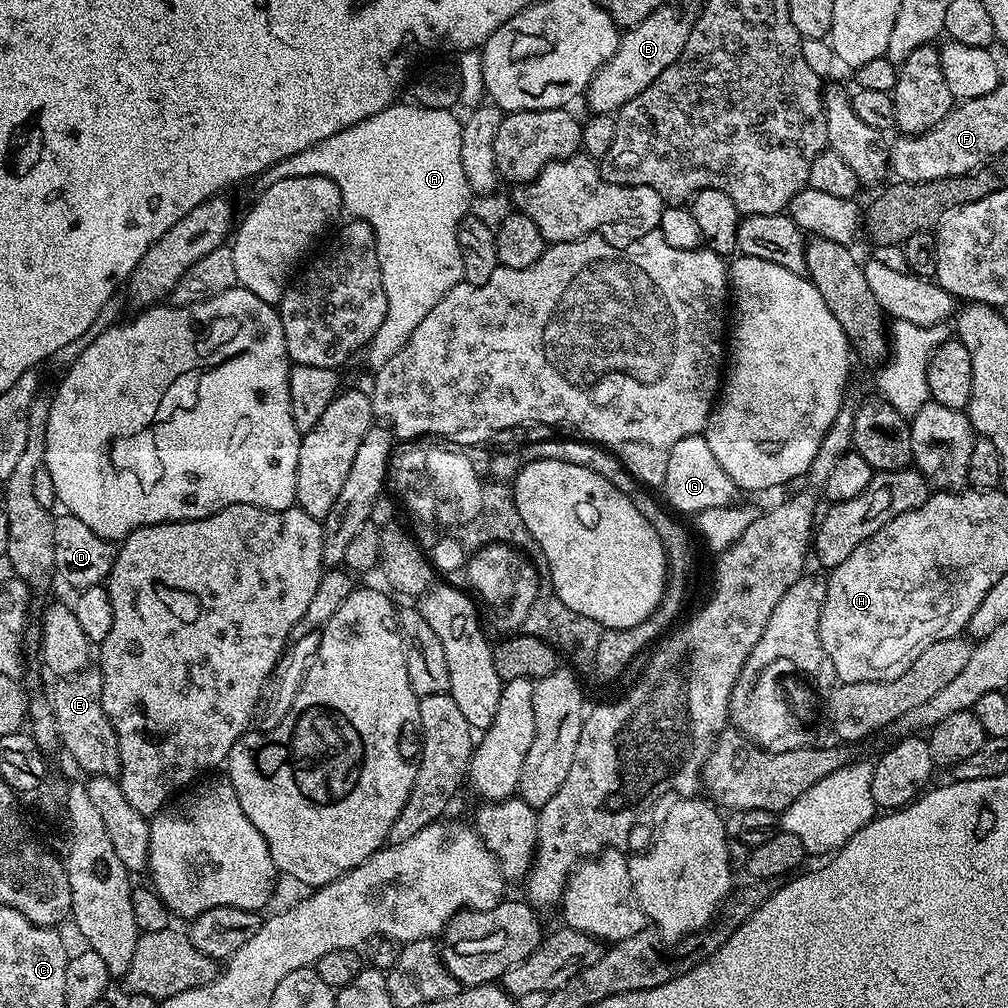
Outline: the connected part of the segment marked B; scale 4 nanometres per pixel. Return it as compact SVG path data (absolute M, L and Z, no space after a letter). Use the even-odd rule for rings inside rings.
M665 6L654 10L650 18L642 18L638 26L627 29L621 35L618 50L614 50L612 57L599 68L588 84L587 111L592 114L597 112L615 114L622 106L626 106L626 102L630 102L630 98L638 98L638 94L642 94L642 90L646 90L646 86L650 86L650 82L654 82L654 78L658 78L658 74L662 74L666 66L673 64L678 54L682 54L686 38L690 38L693 23L691 15L688 17L686 13L679 12L676 8Z

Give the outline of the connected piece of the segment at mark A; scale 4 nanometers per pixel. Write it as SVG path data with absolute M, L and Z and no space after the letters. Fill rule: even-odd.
M397 102L391 104L386 110L374 114L370 118L366 118L322 142L318 142L312 148L307 148L290 158L280 160L273 168L269 168L266 173L269 181L294 178L295 176L325 176L330 178L342 194L343 211L345 213L349 212L347 214L349 217L364 220L372 227L372 232L376 236L378 262L382 270L382 286L386 290L388 309L382 326L378 326L378 334L374 334L374 338L368 343L366 349L369 369L375 370L386 366L386 362L390 362L390 358L397 356L406 346L410 334L414 334L414 330L418 330L418 322L422 322L422 318L426 318L426 314L430 314L430 310L434 310L434 306L438 306L438 302L442 302L442 298L453 286L464 280L464 263L462 262L462 250L458 242L458 226L464 221L464 217L469 215L471 208L468 207L471 206L472 200L474 201L474 193L472 187L466 182L465 171L462 170L462 130L464 126L461 117L456 117L456 114L455 111L447 108L423 108L421 104L415 102L409 102L409 104Z

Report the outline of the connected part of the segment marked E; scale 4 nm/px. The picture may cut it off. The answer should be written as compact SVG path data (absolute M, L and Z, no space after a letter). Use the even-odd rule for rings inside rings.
M89 666L73 676L55 681L56 689L50 693L54 706L54 718L58 726L60 748L68 751L68 756L89 777L120 775L120 751L118 738L106 710L102 706L102 682L104 676L99 667Z

